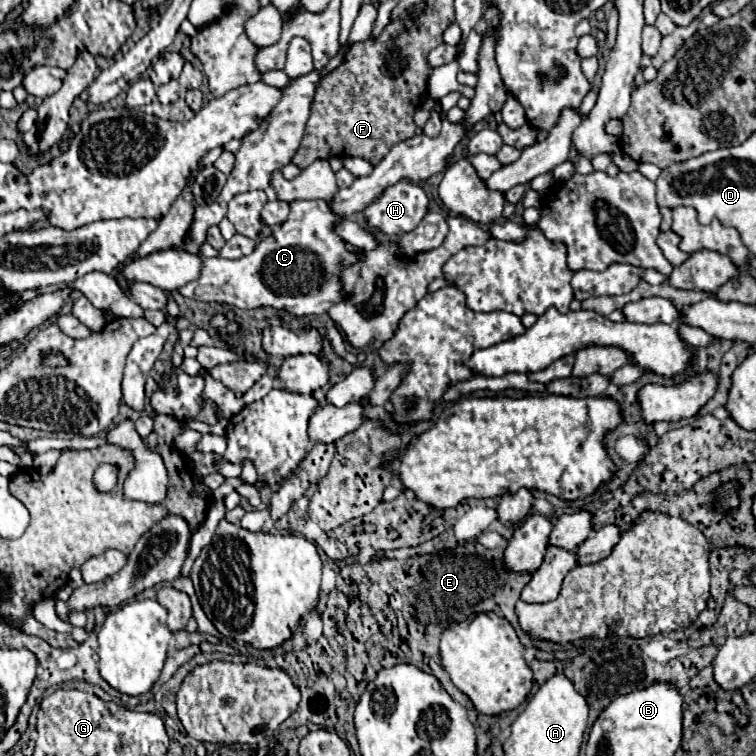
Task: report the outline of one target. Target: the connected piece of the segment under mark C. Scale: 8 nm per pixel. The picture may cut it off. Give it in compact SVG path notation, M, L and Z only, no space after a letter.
M324 200L292 202L288 220L266 236L250 256L238 260L202 256L204 270L200 278L178 292L186 298L196 298L198 286L198 300L202 302L226 302L238 308L270 306L296 316L324 314L340 300L340 266L354 262L354 256L344 250L344 242L332 230L336 220L338 216L330 212Z

